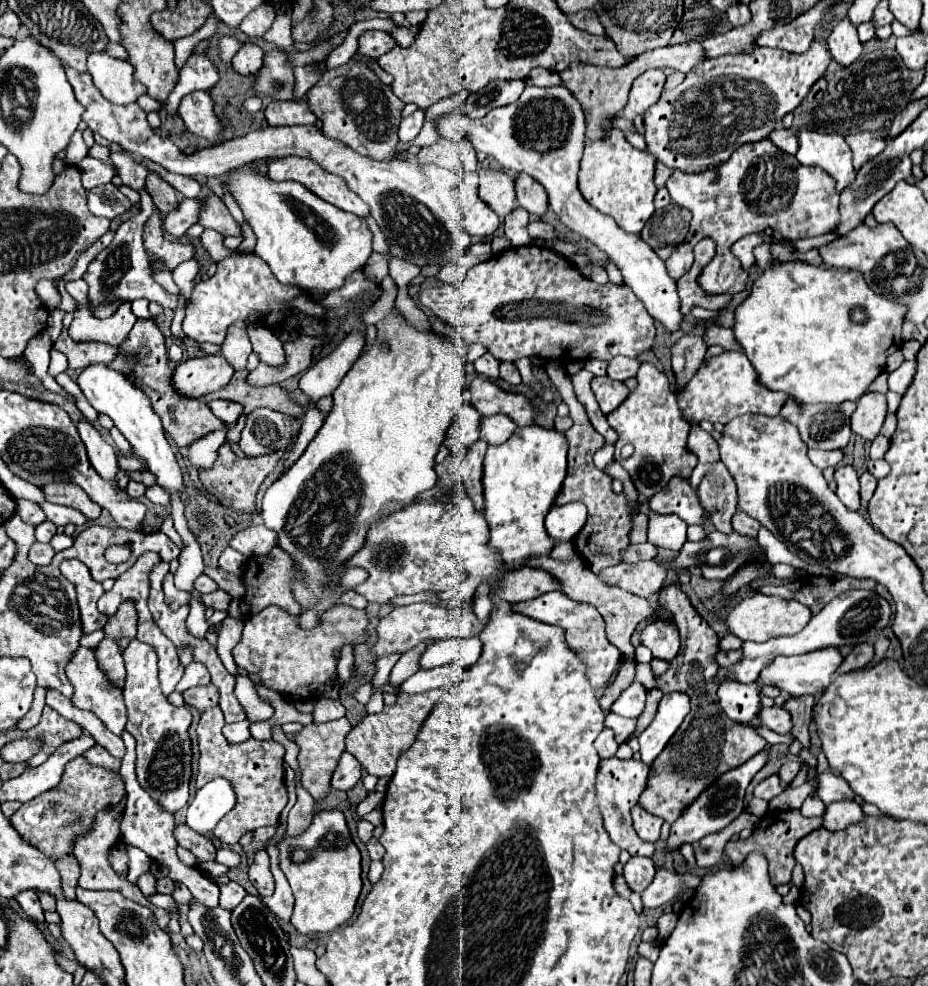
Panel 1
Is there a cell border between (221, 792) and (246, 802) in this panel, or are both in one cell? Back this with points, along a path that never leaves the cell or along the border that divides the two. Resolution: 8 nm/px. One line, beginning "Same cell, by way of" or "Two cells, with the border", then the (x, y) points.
Two cells, with the border (203, 785), (218, 778), (229, 780), (235, 792), (236, 803), (229, 811), (229, 814), (225, 815)

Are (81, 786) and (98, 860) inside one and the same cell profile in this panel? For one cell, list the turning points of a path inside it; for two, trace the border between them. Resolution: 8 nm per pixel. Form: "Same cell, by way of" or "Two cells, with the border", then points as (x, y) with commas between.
Two cells, with the border (79, 880), (80, 867), (72, 852), (73, 839), (81, 833), (86, 833), (91, 828), (95, 815), (101, 809), (114, 804)

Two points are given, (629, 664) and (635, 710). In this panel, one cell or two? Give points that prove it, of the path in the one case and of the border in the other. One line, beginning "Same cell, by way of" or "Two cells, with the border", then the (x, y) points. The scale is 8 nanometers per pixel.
Two cells, with the border (610, 712), (611, 707), (621, 696), (621, 693), (628, 689), (629, 685), (635, 680)

